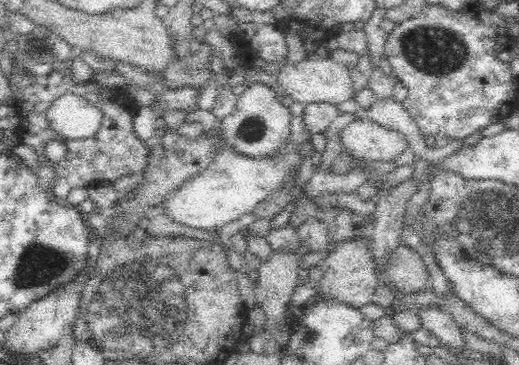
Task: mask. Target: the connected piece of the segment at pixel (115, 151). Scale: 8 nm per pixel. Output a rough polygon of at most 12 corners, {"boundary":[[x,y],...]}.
{"boundary":[[102,116],[83,142],[67,142],[52,197],[137,175],[149,149],[133,116]]}

